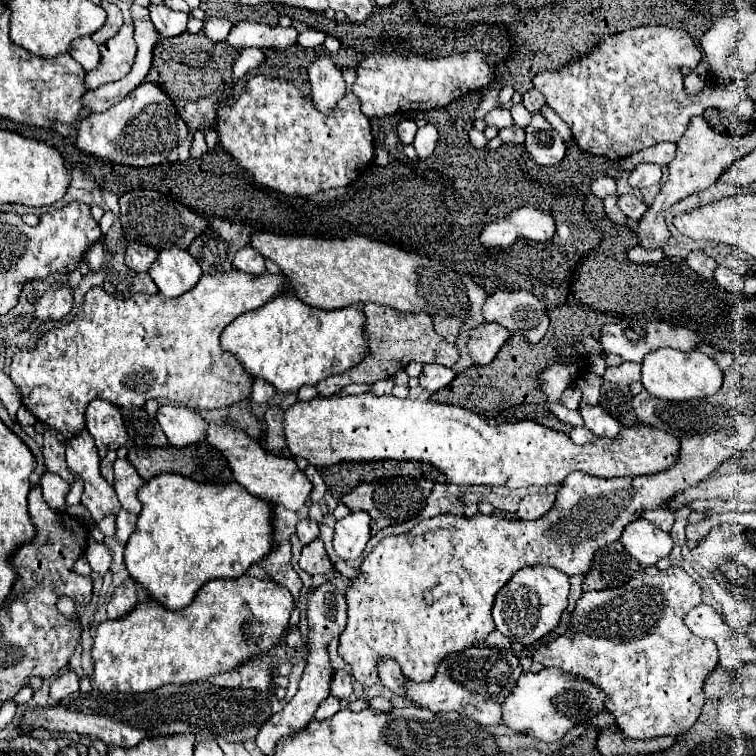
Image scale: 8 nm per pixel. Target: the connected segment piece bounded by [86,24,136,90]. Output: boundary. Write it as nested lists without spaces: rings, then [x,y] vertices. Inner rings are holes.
[[[122,24],[120,32],[112,40],[100,46],[102,62],[96,70],[86,74],[86,86],[90,90],[108,82],[116,82],[122,76],[126,76],[126,72],[130,72],[136,56],[136,42],[132,34],[134,34],[134,26]]]

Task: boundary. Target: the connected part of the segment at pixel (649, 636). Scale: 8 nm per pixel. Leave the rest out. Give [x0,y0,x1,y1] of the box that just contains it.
[534,566,718,740]

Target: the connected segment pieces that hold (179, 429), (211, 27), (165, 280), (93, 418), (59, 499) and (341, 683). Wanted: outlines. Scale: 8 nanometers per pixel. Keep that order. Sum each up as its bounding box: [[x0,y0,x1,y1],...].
[[156,404,206,446],[204,20,234,42],[148,246,202,298],[86,400,128,458],[40,472,70,512],[332,670,354,698]]

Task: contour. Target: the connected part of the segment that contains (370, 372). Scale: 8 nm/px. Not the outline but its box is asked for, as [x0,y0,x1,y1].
[316,302,460,396]

